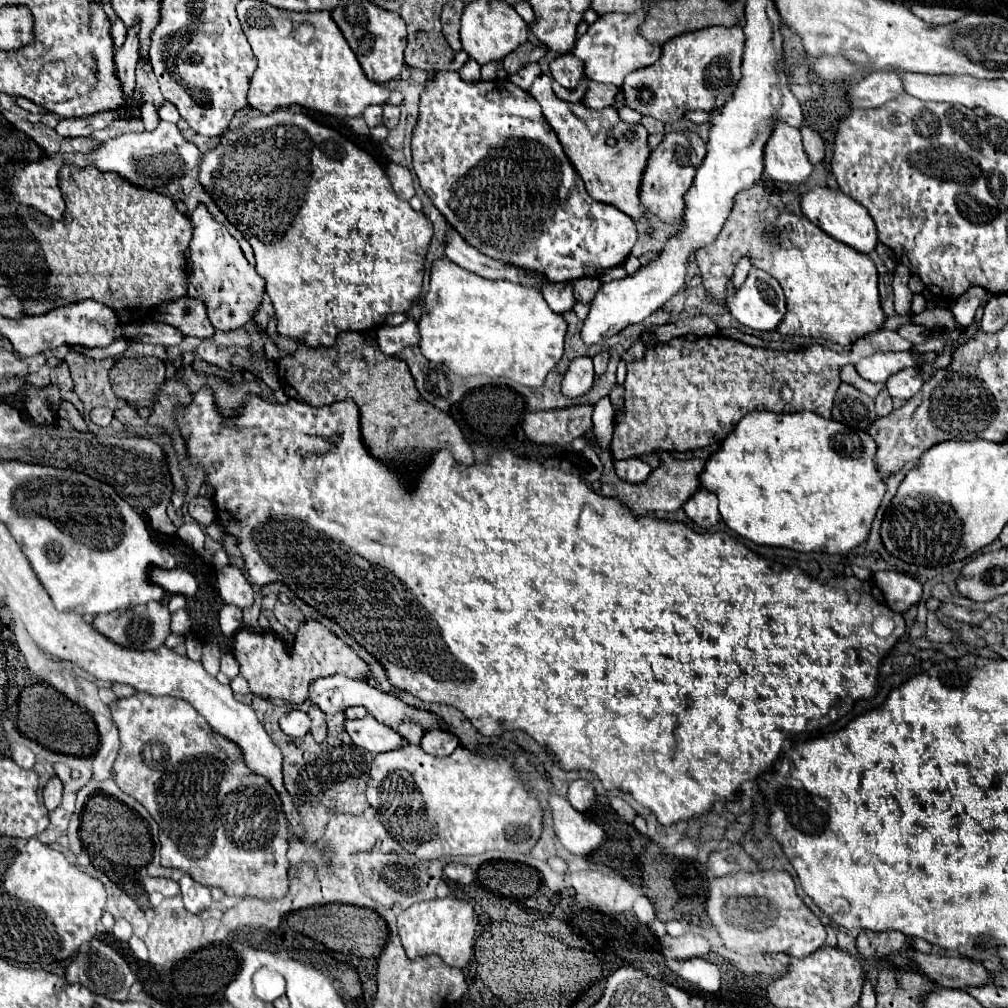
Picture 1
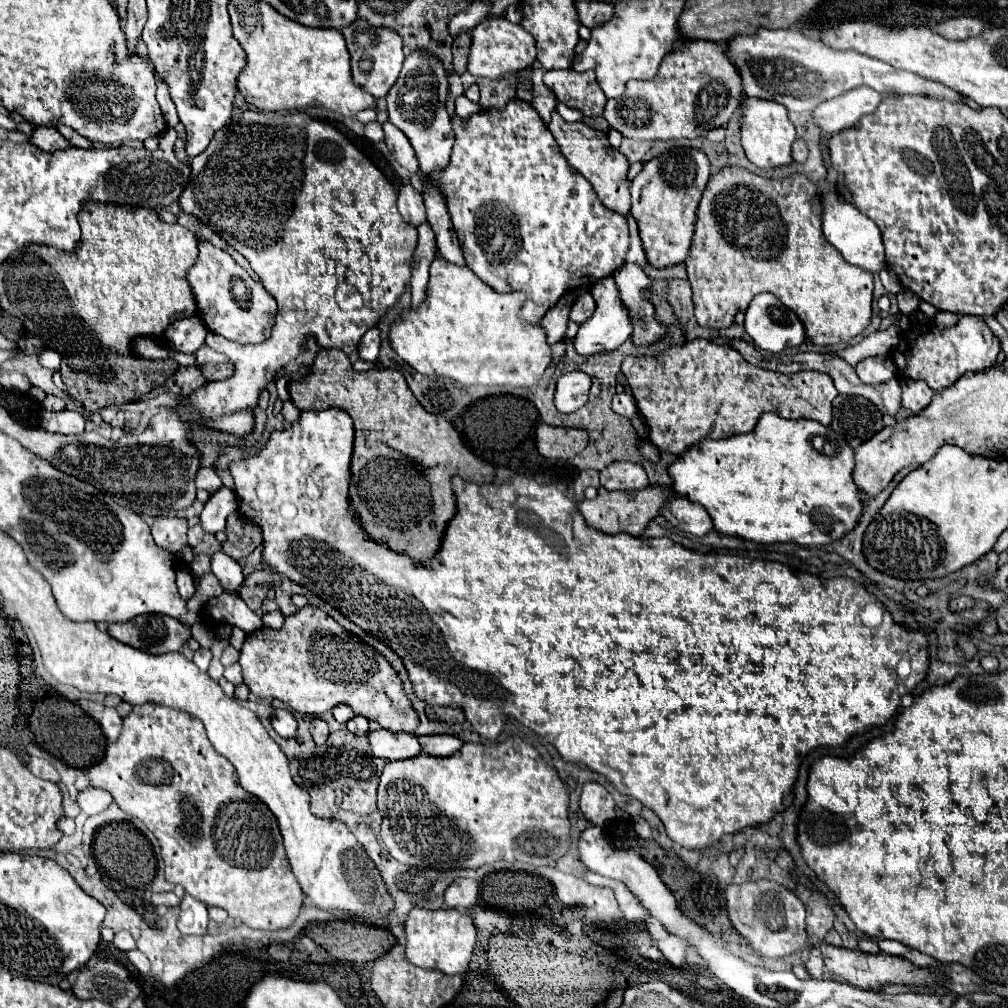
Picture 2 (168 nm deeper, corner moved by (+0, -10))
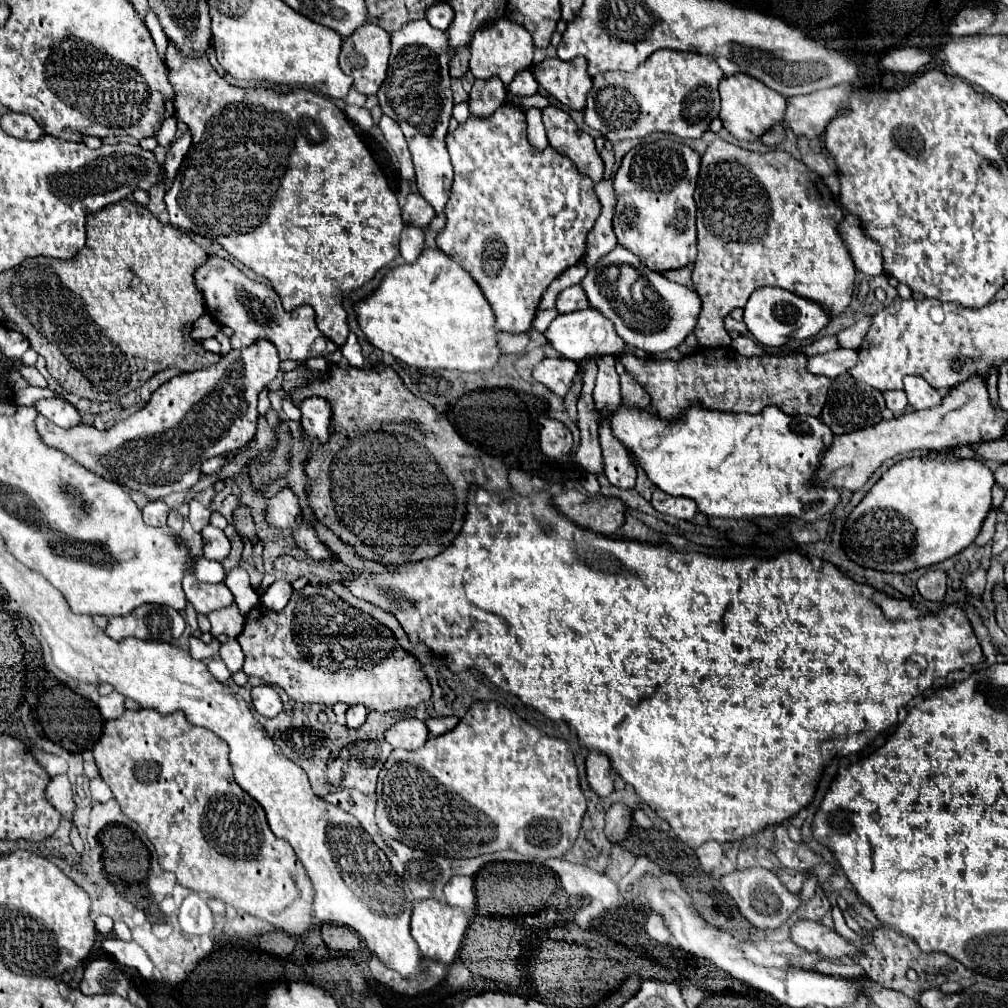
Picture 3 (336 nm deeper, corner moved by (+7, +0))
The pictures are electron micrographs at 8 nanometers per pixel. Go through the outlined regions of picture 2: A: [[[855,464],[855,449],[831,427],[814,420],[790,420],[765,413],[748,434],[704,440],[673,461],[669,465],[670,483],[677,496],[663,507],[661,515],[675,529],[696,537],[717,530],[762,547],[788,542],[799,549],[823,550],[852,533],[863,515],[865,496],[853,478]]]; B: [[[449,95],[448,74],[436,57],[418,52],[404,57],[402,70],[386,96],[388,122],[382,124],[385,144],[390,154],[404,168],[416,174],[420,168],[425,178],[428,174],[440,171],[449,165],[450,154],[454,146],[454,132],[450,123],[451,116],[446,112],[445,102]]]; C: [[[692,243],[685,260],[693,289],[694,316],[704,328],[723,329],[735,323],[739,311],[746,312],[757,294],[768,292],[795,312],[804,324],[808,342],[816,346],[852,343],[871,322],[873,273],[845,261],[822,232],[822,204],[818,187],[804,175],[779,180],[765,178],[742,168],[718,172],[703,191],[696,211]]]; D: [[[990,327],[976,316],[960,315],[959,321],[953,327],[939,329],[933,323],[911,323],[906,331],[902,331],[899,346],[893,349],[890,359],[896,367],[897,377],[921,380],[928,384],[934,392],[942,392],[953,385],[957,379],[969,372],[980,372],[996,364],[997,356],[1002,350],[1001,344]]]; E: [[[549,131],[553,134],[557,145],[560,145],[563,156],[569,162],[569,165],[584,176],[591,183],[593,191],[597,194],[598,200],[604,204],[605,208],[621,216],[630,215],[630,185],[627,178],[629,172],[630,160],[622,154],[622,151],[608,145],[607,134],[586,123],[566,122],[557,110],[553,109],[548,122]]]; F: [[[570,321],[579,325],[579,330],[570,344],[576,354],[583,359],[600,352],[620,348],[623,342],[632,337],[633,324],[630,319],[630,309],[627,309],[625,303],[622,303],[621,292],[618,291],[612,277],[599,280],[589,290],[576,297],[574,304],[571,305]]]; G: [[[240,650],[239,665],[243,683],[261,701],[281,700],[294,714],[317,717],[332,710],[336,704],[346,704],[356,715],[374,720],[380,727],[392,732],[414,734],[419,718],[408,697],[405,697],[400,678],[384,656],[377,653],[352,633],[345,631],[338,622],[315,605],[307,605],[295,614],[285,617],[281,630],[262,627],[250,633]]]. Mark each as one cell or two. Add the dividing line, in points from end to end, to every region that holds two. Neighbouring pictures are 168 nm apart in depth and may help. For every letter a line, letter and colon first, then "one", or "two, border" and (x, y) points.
A: two, border (677, 495), (685, 496), (703, 506), (714, 529)
B: two, border (388, 122), (391, 122), (408, 140), (419, 167)
C: one
D: one
E: one
F: two, border (589, 290), (595, 307), (592, 313), (579, 325)
G: one

